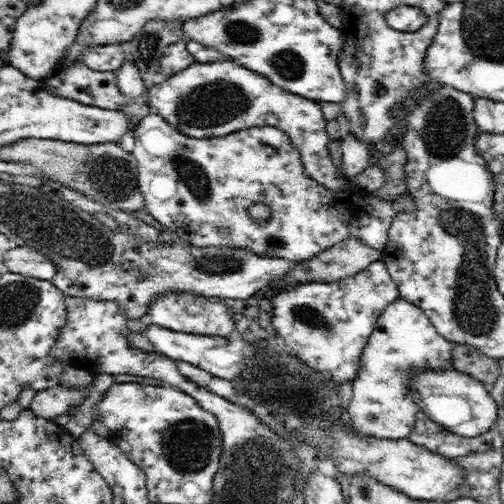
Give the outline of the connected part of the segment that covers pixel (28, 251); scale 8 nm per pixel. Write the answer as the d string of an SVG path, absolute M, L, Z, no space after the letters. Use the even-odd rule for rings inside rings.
M31 246L11 247L5 254L3 262L6 270L14 274L50 281L56 276L54 263Z

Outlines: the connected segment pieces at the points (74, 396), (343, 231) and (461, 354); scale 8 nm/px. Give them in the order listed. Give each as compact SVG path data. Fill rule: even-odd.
M58 384L58 386L49 389L36 391L28 410L40 418L52 421L57 416L62 416L64 413L68 414L72 406L81 404L82 401L86 400L90 389L91 386L72 390Z
M150 112L144 116L133 130L135 145L133 151L137 160L138 186L145 200L145 208L162 225L178 234L182 240L198 247L236 247L250 249L258 255L280 257L300 262L308 261L323 250L334 246L348 237L358 237L364 245L381 251L388 240L389 228L396 210L392 201L370 198L362 193L358 183L353 181L368 166L366 142L358 140L352 133L342 139L342 180L346 186L342 190L328 190L310 178L304 169L298 148L290 135L275 126L261 126L239 130L220 138L192 138L170 126L164 117ZM343 202L350 204L350 214L338 213L337 207ZM262 203L270 209L270 224L258 224L247 213L250 205Z
M455 344L452 350L452 368L477 378L488 390L500 376L501 367L497 359L488 357L474 346Z

